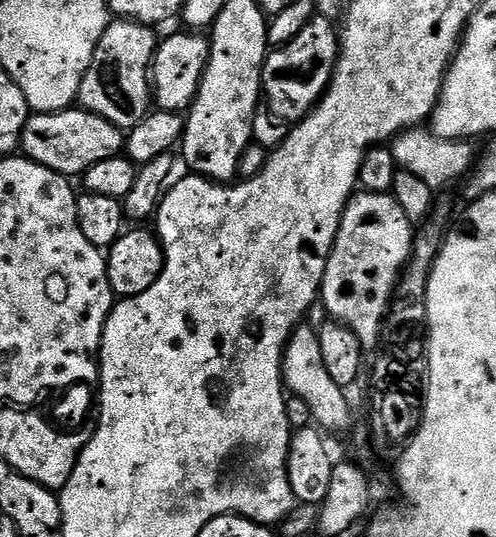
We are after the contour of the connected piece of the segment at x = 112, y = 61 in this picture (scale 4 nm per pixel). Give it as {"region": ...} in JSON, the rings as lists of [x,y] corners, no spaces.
{"region":[[[125,18],[115,19],[96,46],[90,69],[80,82],[77,103],[97,116],[103,116],[117,128],[129,130],[152,111],[152,65],[158,51],[155,29]]]}

